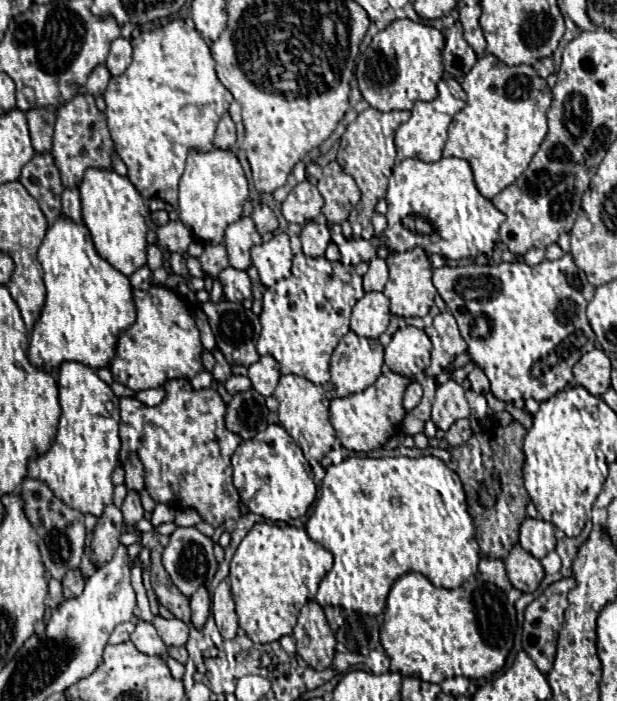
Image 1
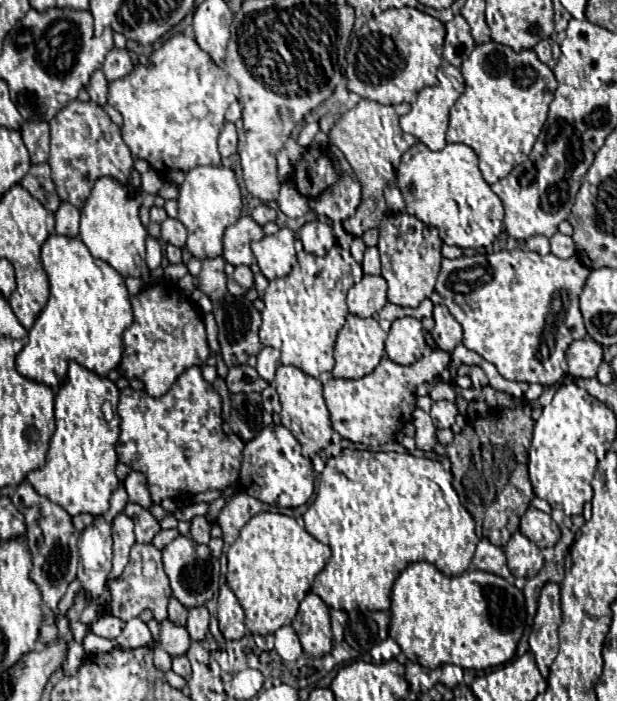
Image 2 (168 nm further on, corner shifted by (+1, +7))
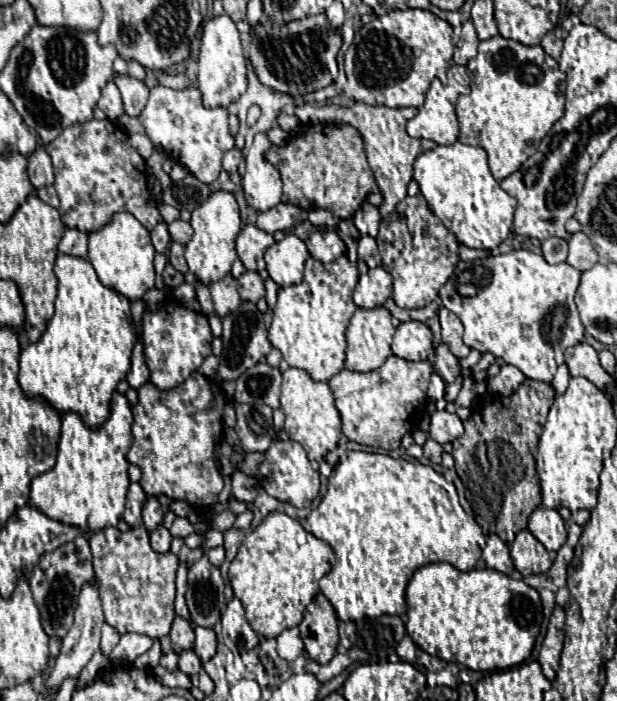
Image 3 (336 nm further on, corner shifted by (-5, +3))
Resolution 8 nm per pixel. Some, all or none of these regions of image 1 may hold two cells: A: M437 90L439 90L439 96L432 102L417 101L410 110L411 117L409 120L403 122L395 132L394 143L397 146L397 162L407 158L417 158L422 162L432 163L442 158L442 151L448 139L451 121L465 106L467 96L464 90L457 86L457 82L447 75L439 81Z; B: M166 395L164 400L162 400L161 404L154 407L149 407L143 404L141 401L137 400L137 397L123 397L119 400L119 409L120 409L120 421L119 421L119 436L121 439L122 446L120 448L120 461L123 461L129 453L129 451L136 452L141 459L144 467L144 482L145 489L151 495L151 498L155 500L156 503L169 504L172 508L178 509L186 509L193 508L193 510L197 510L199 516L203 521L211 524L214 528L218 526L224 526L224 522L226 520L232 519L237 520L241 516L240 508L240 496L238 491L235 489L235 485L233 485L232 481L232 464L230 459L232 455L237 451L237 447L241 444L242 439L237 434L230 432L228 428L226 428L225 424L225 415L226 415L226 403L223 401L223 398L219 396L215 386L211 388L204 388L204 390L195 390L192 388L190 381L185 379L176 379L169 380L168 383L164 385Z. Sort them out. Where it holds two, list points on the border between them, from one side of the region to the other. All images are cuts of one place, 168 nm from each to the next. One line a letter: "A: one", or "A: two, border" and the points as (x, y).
A: one
B: one

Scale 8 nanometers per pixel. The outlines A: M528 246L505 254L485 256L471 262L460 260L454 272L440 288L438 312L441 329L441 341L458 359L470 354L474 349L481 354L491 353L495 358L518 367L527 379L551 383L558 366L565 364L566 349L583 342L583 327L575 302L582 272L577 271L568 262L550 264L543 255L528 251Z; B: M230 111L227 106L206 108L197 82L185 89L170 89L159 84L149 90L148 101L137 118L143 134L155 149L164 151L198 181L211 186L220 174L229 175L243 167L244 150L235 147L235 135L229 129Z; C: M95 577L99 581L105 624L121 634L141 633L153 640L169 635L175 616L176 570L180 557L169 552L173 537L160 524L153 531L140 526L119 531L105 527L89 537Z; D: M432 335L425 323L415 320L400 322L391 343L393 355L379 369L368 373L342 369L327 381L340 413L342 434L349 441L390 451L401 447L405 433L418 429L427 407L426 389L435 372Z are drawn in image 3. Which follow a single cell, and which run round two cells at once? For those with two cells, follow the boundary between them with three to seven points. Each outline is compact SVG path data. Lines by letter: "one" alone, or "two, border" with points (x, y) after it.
A: two, border (441, 305), (450, 310), (461, 322), (463, 327), (462, 340), (471, 349)
B: two, border (234, 147), (230, 148), (223, 155), (221, 167), (224, 172)
C: two, border (149, 531), (147, 533), (149, 545), (155, 551), (168, 552)
D: two, border (393, 355), (395, 354), (405, 360), (429, 360), (432, 362)

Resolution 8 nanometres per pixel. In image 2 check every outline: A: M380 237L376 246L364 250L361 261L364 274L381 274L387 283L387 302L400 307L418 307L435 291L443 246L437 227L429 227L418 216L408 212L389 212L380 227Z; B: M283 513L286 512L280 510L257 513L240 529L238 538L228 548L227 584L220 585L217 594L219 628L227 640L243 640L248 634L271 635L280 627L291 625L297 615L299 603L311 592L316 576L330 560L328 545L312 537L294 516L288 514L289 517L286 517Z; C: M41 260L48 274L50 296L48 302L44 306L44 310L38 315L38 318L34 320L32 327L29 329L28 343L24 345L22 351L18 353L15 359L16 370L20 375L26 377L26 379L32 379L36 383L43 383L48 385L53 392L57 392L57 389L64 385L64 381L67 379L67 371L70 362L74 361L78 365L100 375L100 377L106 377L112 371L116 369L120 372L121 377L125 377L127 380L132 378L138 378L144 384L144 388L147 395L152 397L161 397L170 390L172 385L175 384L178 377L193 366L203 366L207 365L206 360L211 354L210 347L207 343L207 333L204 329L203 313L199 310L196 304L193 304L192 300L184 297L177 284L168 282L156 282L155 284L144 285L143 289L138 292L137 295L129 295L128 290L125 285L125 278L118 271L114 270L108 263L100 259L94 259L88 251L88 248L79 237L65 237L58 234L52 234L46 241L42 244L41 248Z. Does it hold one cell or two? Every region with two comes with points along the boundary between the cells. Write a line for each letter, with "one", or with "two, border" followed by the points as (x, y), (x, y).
A: two, border (376, 246), (379, 260), (381, 273)
B: two, border (227, 583), (243, 611), (244, 625), (248, 633)
C: two, border (131, 296), (132, 320), (122, 333), (123, 350), (117, 368)

